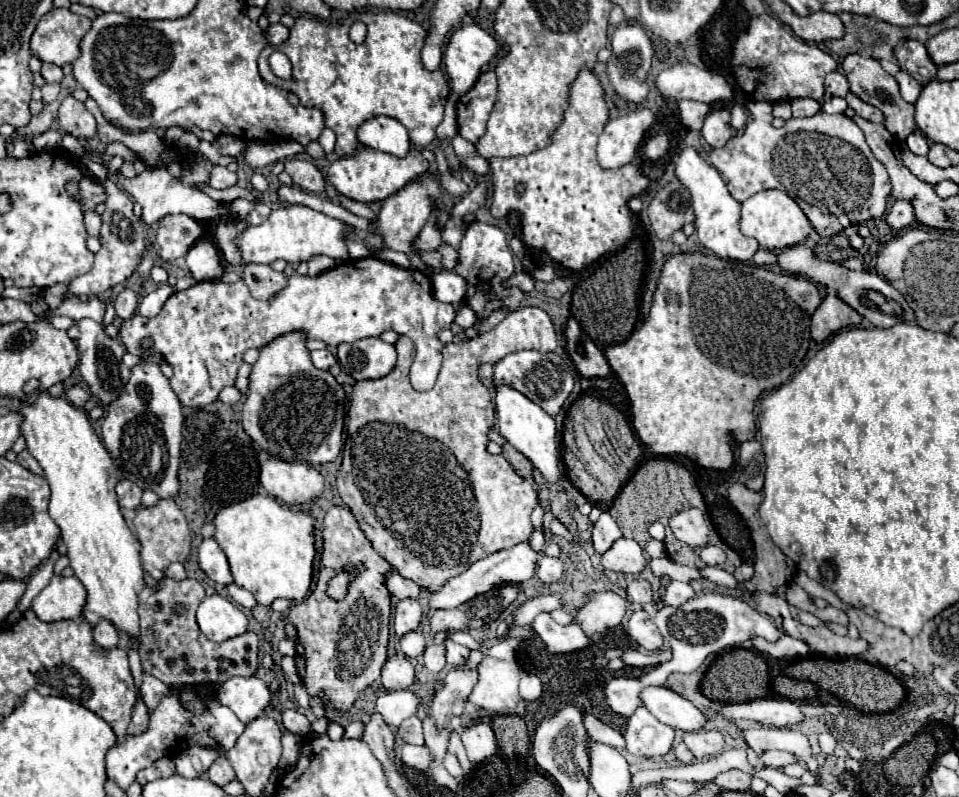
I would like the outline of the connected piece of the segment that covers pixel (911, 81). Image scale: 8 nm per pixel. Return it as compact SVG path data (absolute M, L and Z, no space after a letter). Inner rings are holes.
M899 70L899 72L895 74L895 80L897 80L897 84L901 86L901 96L903 96L903 100L915 102L923 86L921 86L919 82L915 82L915 78L911 78L911 76L909 76L907 72L903 72L903 70Z

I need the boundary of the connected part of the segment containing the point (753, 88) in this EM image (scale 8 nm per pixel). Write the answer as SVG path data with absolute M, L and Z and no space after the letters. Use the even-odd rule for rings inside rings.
M765 12L761 16L749 18L749 28L735 40L731 66L739 88L749 100L775 104L795 98L813 98L821 102L825 94L823 80L829 72L835 72L839 64L831 54L819 50L817 46L805 44L801 38L793 36L779 20Z

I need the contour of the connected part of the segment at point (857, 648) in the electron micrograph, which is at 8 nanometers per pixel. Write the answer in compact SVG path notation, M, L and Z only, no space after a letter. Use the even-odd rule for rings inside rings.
M791 616L783 618L783 630L793 638L803 640L811 652L819 652L823 656L859 656L867 650L867 642L863 638L851 640L849 636L837 636L827 626L809 628Z

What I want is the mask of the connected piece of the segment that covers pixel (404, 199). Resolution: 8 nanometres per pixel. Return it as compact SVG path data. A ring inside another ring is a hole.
M425 174L423 180L419 182L409 182L405 188L401 188L397 194L389 196L387 200L383 200L383 206L381 206L381 212L379 212L379 218L375 222L375 230L377 234L385 240L387 248L391 250L397 250L397 252L405 252L405 254L411 254L411 244L413 244L413 238L421 232L421 228L425 226L429 214L431 214L431 208L435 204L435 200L439 200L441 196L441 186L439 186L439 180L435 174Z

